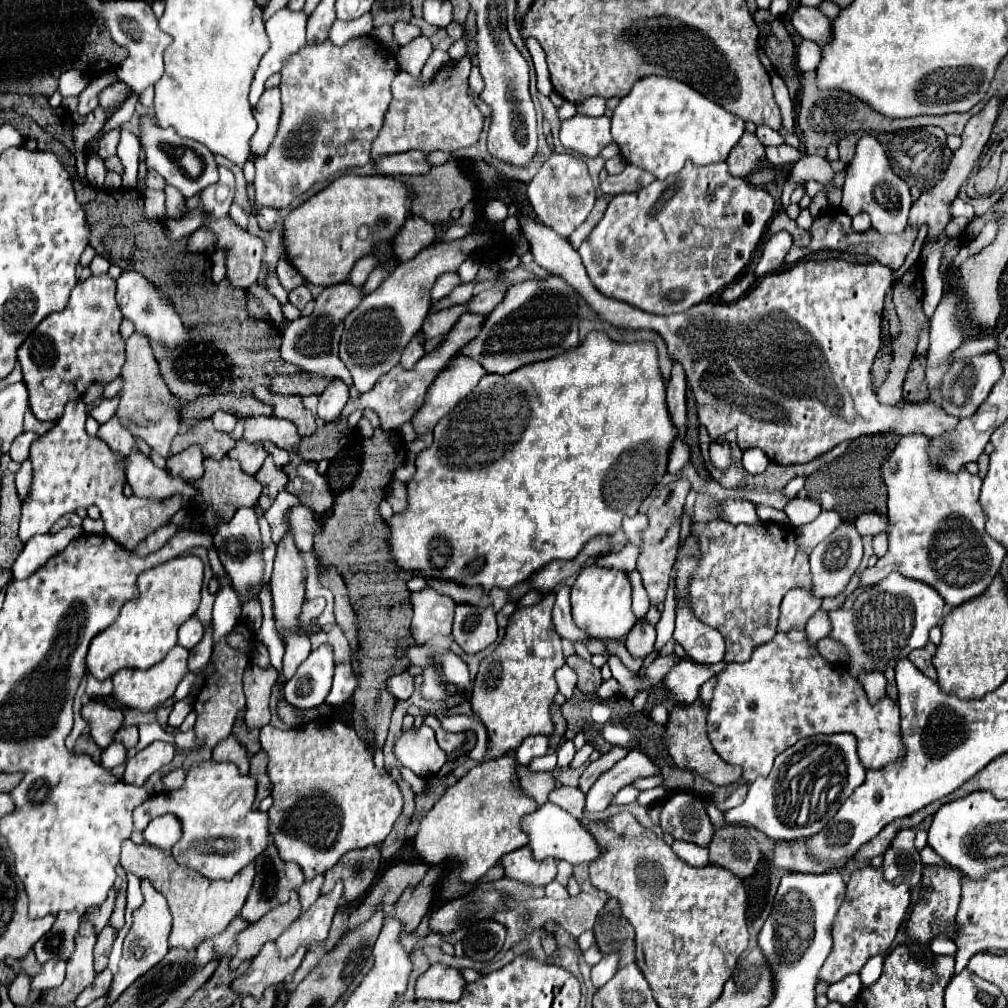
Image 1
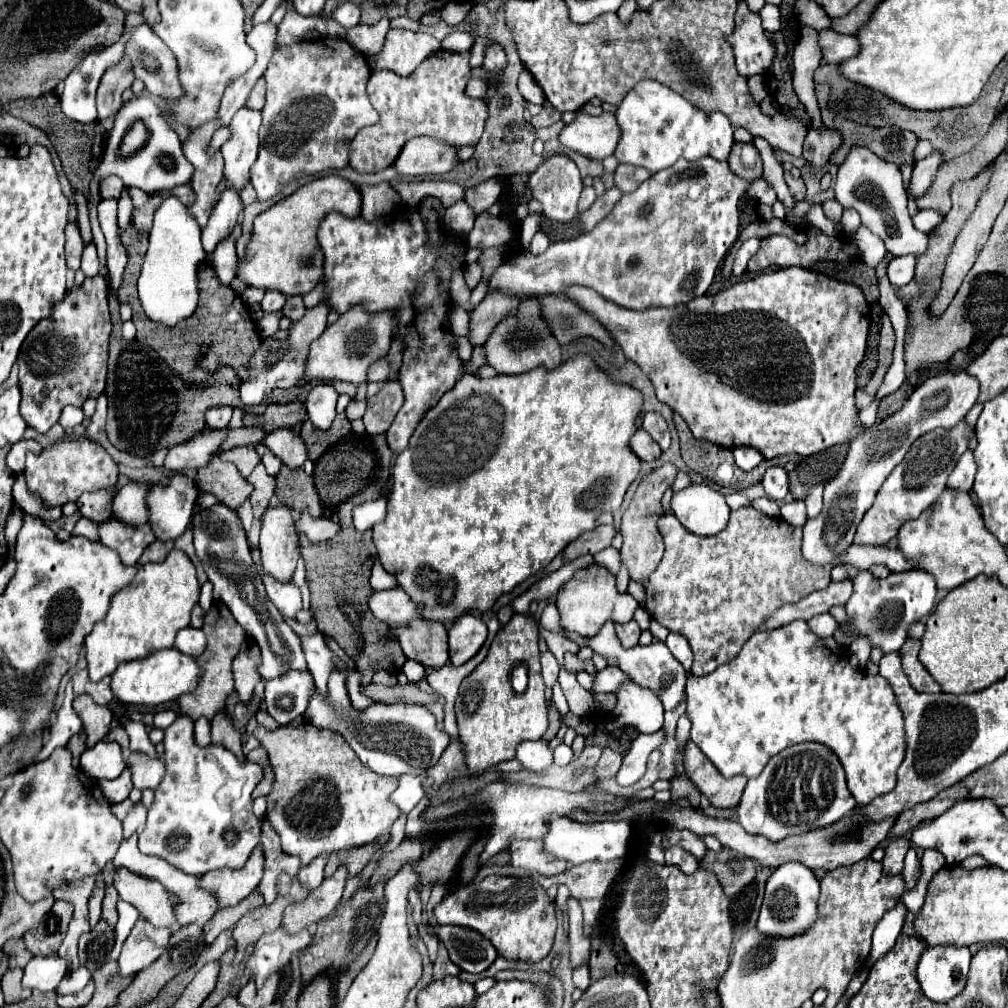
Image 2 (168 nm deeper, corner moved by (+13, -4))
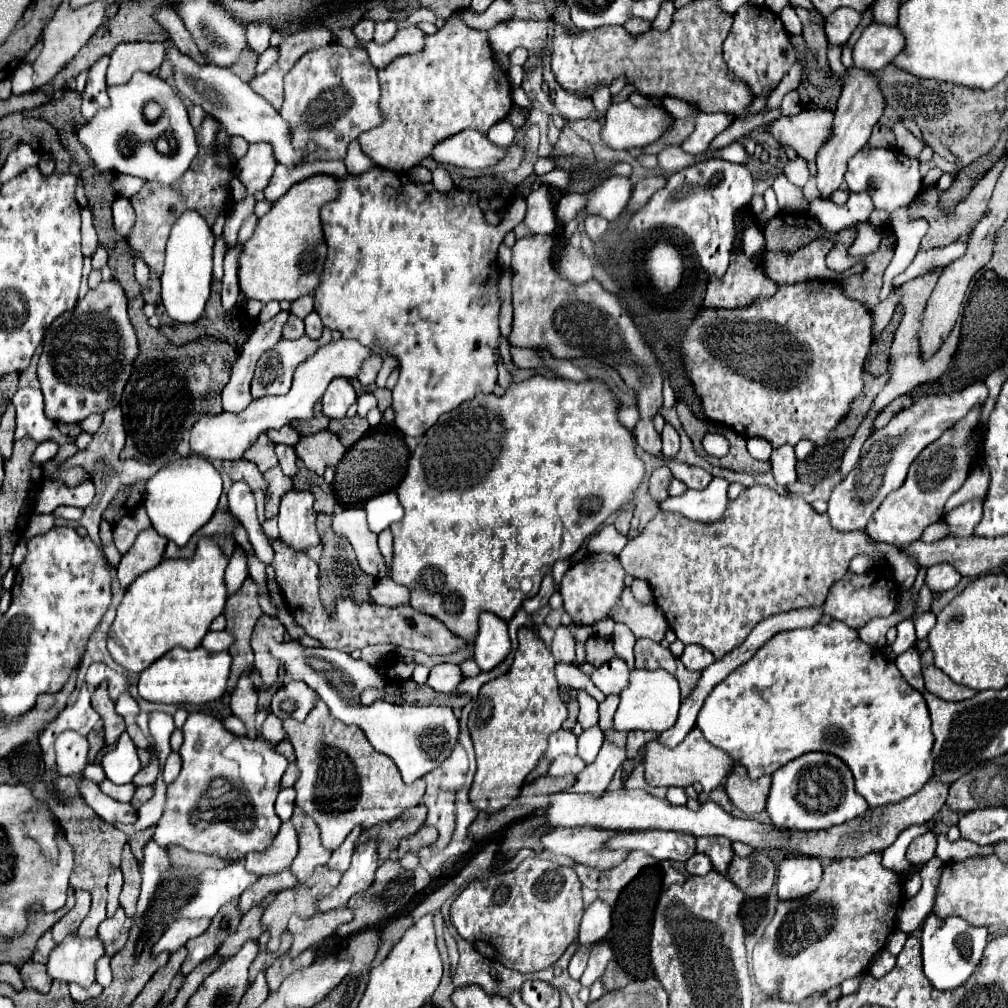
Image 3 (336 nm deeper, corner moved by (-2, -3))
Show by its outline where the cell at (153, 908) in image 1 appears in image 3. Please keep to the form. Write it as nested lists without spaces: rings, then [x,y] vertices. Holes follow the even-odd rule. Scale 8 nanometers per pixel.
[[[208,918],[208,920],[176,920],[164,934],[162,934],[162,938],[158,940],[158,944],[154,946],[154,956],[156,954],[160,954],[160,952],[164,952],[164,950],[168,950],[170,954],[172,952],[176,952],[180,946],[184,946],[190,938],[196,938],[196,936],[200,936],[206,928],[208,928],[208,924],[210,924],[212,920]]]

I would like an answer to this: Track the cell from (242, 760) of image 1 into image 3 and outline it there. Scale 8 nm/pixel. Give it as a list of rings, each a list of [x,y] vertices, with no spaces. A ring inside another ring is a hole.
[[[246,668],[246,672],[240,676],[240,680],[238,680],[238,684],[236,684],[234,692],[232,692],[230,708],[232,708],[232,714],[238,716],[246,724],[248,738],[256,738],[256,726],[254,726],[256,706],[258,706],[256,686],[250,680],[250,668]]]

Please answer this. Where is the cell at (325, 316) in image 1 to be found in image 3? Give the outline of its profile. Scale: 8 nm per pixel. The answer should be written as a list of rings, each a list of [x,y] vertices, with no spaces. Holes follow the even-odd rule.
[[[324,328],[324,334],[318,342],[310,340],[308,336],[302,336],[300,340],[280,340],[270,352],[264,352],[264,356],[256,364],[256,374],[250,386],[252,398],[286,394],[292,384],[296,366],[310,358],[320,346],[328,344],[330,340],[332,338],[328,328]]]

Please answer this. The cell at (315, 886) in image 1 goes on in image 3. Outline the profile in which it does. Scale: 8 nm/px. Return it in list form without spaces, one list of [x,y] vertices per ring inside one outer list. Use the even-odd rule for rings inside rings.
[[[354,828],[350,834],[348,834],[348,840],[344,840],[344,844],[340,848],[336,848],[336,852],[332,852],[332,858],[328,862],[328,866],[332,870],[340,870],[340,872],[346,872],[348,866],[350,866],[350,858],[352,858],[352,852],[356,848],[356,838],[360,836],[362,828]]]

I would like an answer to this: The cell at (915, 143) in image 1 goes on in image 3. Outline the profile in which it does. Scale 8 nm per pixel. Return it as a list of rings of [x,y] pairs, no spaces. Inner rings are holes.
[[[876,124],[876,128],[872,130],[872,136],[870,136],[870,146],[884,146],[884,148],[892,148],[894,146],[894,132],[882,124]]]

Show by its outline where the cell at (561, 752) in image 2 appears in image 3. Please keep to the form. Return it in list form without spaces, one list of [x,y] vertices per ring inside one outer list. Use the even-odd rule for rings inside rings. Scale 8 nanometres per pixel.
[[[592,726],[592,728],[584,730],[584,732],[580,734],[580,738],[578,738],[578,756],[580,756],[586,764],[594,762],[598,750],[600,750],[600,746],[602,746],[602,742],[604,742],[604,732],[600,730],[600,726]]]

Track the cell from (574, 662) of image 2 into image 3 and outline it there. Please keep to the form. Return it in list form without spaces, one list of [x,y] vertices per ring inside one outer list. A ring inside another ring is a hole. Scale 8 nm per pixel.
[[[590,636],[586,640],[586,658],[592,666],[602,666],[606,664],[610,658],[614,656],[614,646],[612,640],[608,638],[600,638],[600,636]]]

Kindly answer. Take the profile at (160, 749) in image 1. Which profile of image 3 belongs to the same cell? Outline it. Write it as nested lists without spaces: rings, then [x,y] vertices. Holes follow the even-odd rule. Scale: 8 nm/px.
[[[104,778],[104,780],[100,782],[100,790],[102,790],[104,794],[108,794],[110,798],[118,800],[118,802],[130,802],[132,796],[134,796],[136,786],[134,786],[134,784],[122,784],[122,786],[118,786],[118,784],[110,782],[108,778]]]

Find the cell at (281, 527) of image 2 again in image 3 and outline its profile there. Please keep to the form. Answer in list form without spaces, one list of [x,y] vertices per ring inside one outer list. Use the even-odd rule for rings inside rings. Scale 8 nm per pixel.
[[[296,488],[288,490],[280,504],[278,512],[280,538],[298,552],[306,552],[306,548],[320,542],[316,532],[316,512],[312,504],[314,504],[312,492],[302,492]]]

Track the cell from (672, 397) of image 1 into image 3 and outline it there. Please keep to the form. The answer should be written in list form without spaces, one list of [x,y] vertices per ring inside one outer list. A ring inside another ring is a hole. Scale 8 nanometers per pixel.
[[[666,424],[664,426],[664,432],[662,432],[662,454],[664,456],[676,456],[680,450],[680,438],[678,438],[678,432]]]

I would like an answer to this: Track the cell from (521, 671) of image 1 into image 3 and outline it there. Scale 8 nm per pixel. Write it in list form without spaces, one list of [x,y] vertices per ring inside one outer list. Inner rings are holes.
[[[536,630],[518,632],[518,652],[508,674],[484,684],[476,698],[476,712],[468,718],[476,752],[476,776],[470,798],[478,812],[494,814],[520,794],[526,776],[536,768],[548,746],[548,736],[566,720],[566,704],[560,700],[554,676],[554,656]]]

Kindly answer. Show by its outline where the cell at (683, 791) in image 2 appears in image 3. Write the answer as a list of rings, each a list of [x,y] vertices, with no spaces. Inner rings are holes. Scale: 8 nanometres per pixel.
[[[722,786],[716,788],[710,794],[700,794],[700,802],[704,802],[704,800],[712,800],[712,802],[720,804],[726,812],[732,812],[732,802],[730,802],[730,798],[728,798],[728,794],[726,794],[726,790]]]

